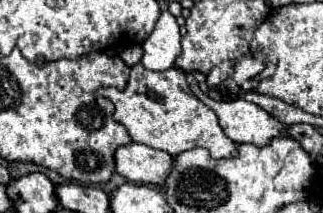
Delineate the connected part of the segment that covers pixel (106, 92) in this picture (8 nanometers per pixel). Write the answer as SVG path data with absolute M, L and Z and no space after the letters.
M137 63L131 67L131 75L123 91L115 87L107 87L107 89L99 89L97 93L101 97L107 97L115 105L115 113L113 113L115 121L125 125L125 129L129 131L135 143L143 143L153 149L167 151L171 157L193 147L209 149L213 159L237 155L237 143L229 141L213 109L209 109L193 95L183 71L179 69L167 69L157 73Z

